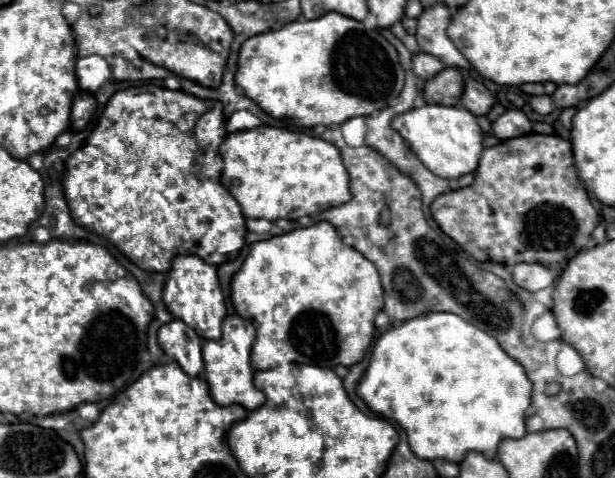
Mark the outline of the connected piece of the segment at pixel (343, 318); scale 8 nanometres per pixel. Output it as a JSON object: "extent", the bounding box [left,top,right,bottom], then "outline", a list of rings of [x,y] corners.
{"extent":[231,222,383,370],"outline":[[[317,222],[309,228],[297,228],[251,244],[249,256],[231,280],[231,302],[237,314],[251,320],[257,328],[251,350],[255,370],[269,370],[289,362],[335,368],[339,364],[353,366],[363,360],[375,334],[373,320],[383,308],[383,288],[377,268],[361,252],[343,244],[329,222]]]}

